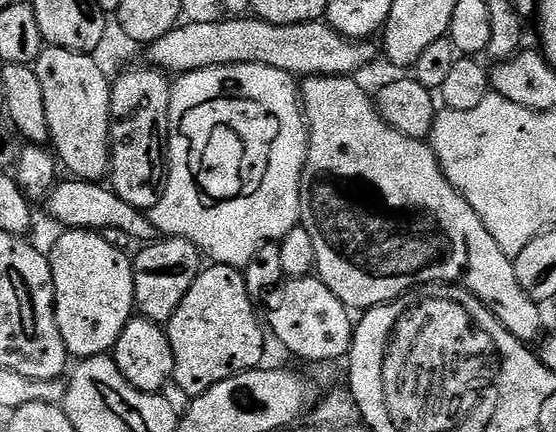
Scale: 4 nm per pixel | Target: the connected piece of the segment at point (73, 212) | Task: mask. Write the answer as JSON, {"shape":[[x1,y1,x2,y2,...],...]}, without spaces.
{"shape":[[68,178,68,183,56,182,51,188,51,194,45,200,46,214,55,218,64,228,77,231,97,231,105,229,121,229,129,233,133,241,140,239,140,244,146,245,156,238,155,226,151,224,148,212,138,211,129,201,121,201,117,193,110,186,99,181,88,181,85,179]]}

